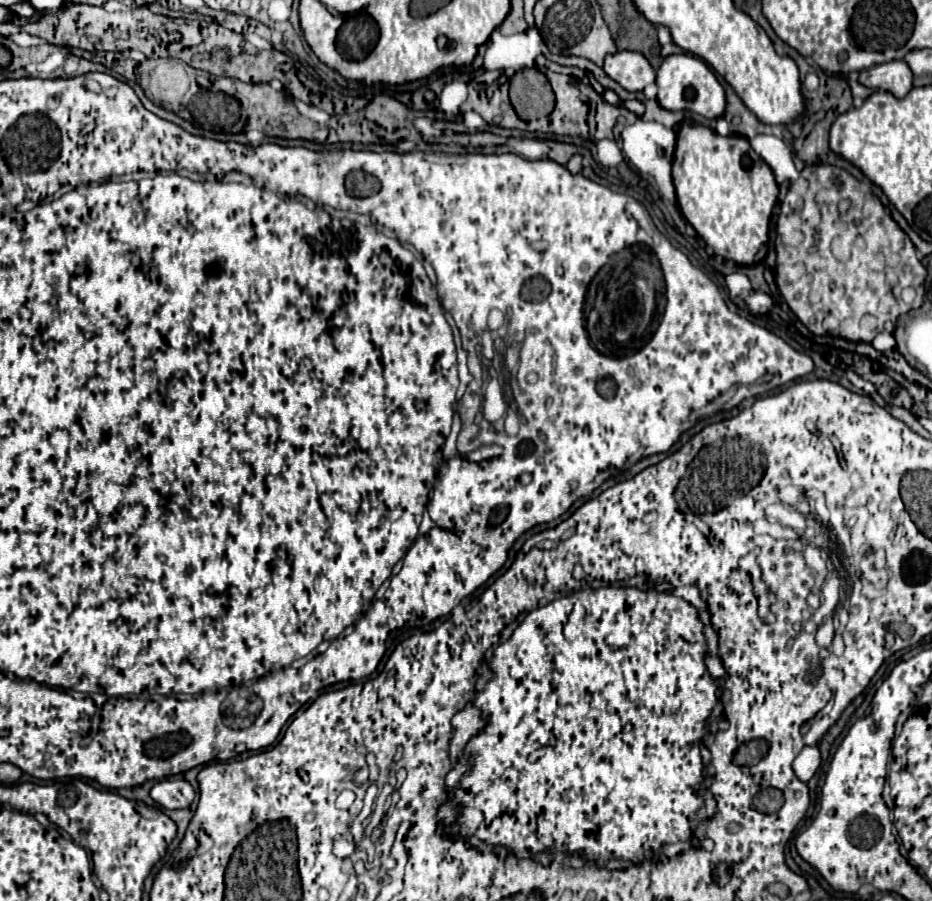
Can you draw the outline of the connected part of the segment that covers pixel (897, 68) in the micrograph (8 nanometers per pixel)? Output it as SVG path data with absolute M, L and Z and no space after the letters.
M888 62L862 70L858 80L868 88L880 88L892 92L896 98L904 98L912 90L912 70L906 62Z

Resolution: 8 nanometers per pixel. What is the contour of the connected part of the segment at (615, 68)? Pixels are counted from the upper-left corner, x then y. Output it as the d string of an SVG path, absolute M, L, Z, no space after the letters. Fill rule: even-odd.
M624 50L606 56L602 68L614 82L618 82L628 92L642 92L656 78L652 66L640 52Z

